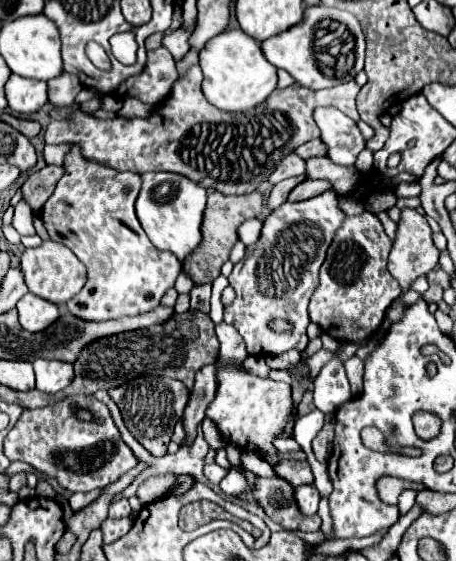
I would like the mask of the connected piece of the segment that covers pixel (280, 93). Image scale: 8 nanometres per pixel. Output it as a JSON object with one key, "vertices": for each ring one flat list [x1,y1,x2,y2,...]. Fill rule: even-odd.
{"vertices":[[194,65,188,69,184,79,174,83,168,101,158,103,148,119,114,117,102,121,88,117,78,109,72,113,72,123,52,121,46,127,44,139,48,145,76,141,80,143,84,157,118,171,172,171,224,195,246,195,270,177,282,157,292,153,302,143,318,137,316,123,312,119,312,111,318,105,336,105,348,117,360,121,354,103,360,91,356,81,320,91,294,83,286,89,276,89,262,105,254,107,246,115,226,113,210,105,200,91,200,83,202,71]]}

